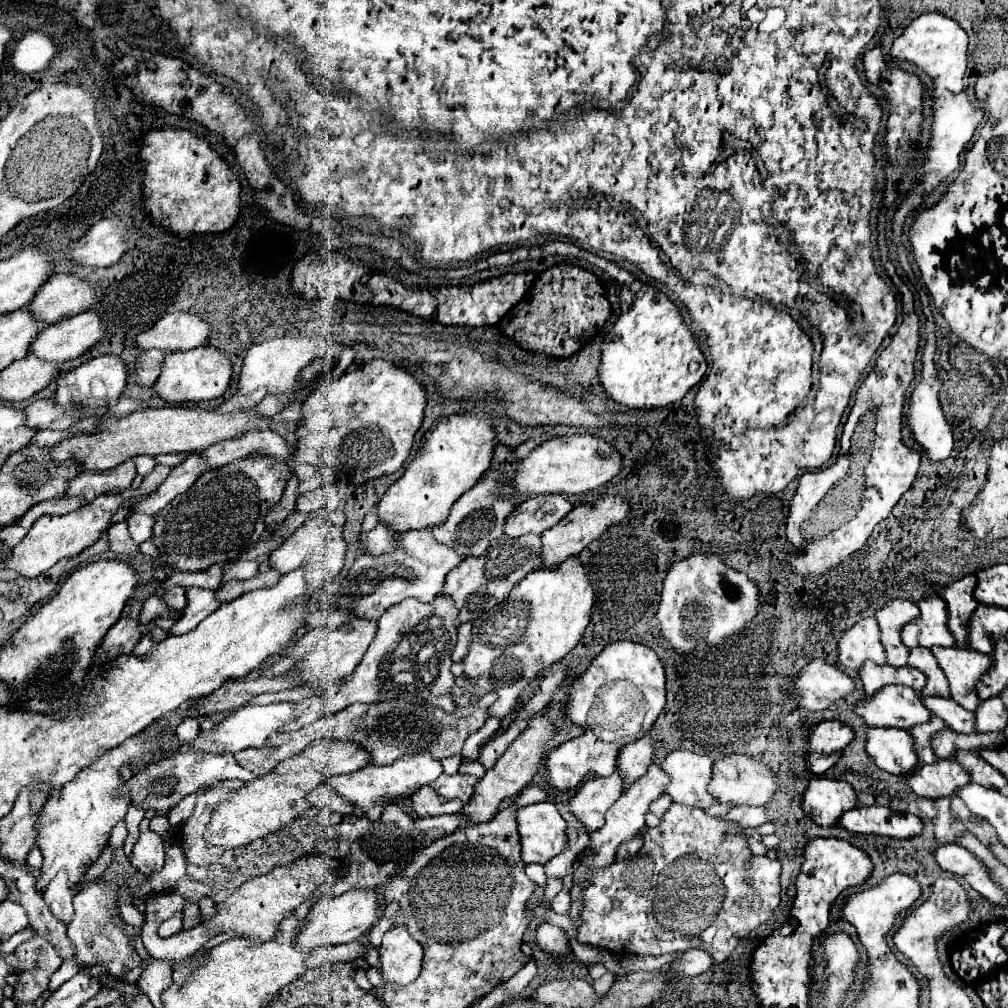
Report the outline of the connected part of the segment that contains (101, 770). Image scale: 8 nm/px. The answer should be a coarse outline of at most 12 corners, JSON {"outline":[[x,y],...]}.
{"outline":[[153,731],[107,751],[41,813],[37,889],[61,869],[71,887],[127,813],[125,763],[145,763]]}

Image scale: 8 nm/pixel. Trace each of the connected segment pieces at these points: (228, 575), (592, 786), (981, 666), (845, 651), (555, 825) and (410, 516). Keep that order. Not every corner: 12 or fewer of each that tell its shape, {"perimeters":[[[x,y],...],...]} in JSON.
{"perimeters":[[[239,559],[225,569],[223,581],[251,579],[255,559]],[[619,771],[589,779],[569,801],[581,831],[605,823],[621,797]],[[959,647],[931,653],[949,681],[951,699],[979,705],[975,683],[989,655]],[[857,621],[837,643],[839,661],[857,671],[865,659],[885,663],[879,625]],[[553,801],[517,811],[523,863],[565,849],[565,819]],[[483,407],[439,419],[377,503],[399,533],[437,527],[491,467]]]}

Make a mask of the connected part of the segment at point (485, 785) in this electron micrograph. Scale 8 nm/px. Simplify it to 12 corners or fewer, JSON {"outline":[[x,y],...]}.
{"outline":[[535,715],[477,781],[461,827],[491,821],[499,803],[539,771],[555,735]]}

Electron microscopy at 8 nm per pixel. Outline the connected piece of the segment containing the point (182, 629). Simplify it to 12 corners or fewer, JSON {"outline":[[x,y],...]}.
{"outline":[[187,589],[187,607],[167,635],[187,633],[215,609],[215,591]]}

